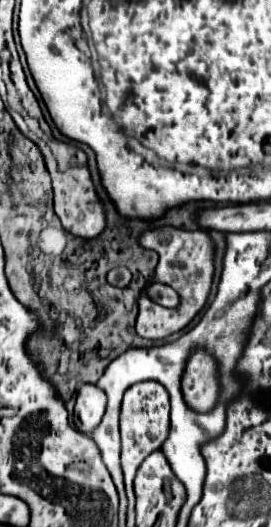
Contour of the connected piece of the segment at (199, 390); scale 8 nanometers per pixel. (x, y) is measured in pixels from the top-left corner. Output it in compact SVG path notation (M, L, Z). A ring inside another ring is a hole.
M195 350L187 364L187 374L183 376L183 396L187 404L197 412L207 412L215 406L219 384L217 384L217 368L213 358L203 352Z

